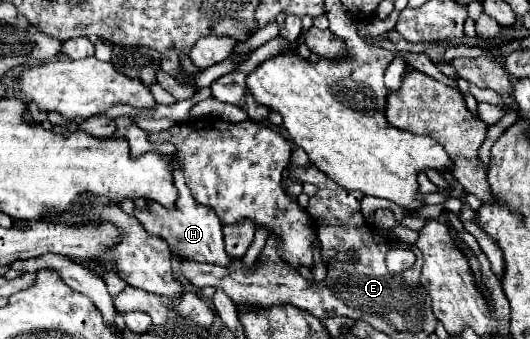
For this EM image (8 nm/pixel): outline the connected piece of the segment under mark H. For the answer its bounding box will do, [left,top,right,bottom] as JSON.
[135,180,231,266]

